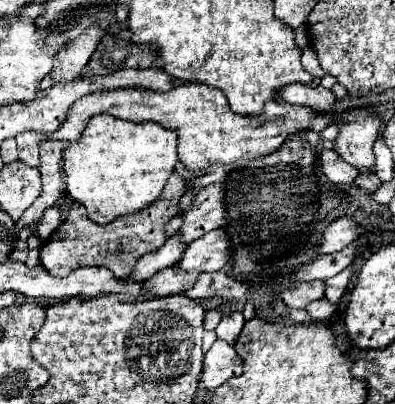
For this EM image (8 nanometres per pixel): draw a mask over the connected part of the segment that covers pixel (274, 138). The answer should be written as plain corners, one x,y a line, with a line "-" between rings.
178,84
166,92
146,90
146,88
120,88
108,92
94,92
76,100
66,120
56,132
44,134
52,140
76,142
84,132
88,120
96,114
112,114
116,118
134,120
134,122
158,122
164,128
170,128
180,138
180,162
190,172
204,172
210,164
234,164
238,160
252,160
266,154
272,154
292,132
314,130
320,132
330,120
324,114
312,112
304,106
292,106
286,102
268,102
262,116
236,116
222,90
204,86
204,84

